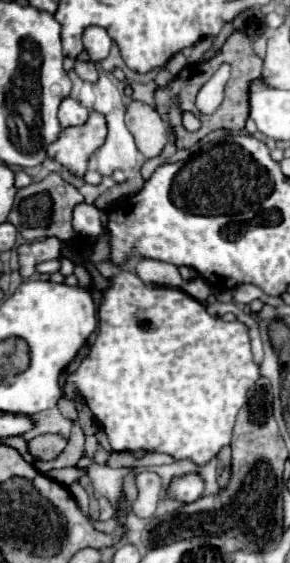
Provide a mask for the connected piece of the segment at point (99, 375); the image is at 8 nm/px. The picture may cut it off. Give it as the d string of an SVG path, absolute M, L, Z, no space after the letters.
M127 270L115 274L109 280L109 288L103 292L103 298L101 298L97 314L99 314L99 334L97 334L97 340L91 346L89 356L79 364L79 368L73 374L67 376L67 382L63 386L63 396L69 398L69 400L75 400L77 396L81 396L85 400L85 404L93 412L95 420L99 422L99 426L103 426L105 434L109 436L109 444L111 444L111 448L115 452L125 452L125 450L127 452L133 452L133 450L161 452L161 454L173 456L175 460L191 460L197 466L205 466L213 456L217 456L221 452L221 448L231 444L235 418L237 418L241 406L247 400L249 388L259 380L259 366L253 360L249 330L247 330L247 326L243 322L239 322L239 320L225 322L219 316L211 316L199 300L191 298L183 290L165 288L165 286L147 286L133 272L127 272Z

